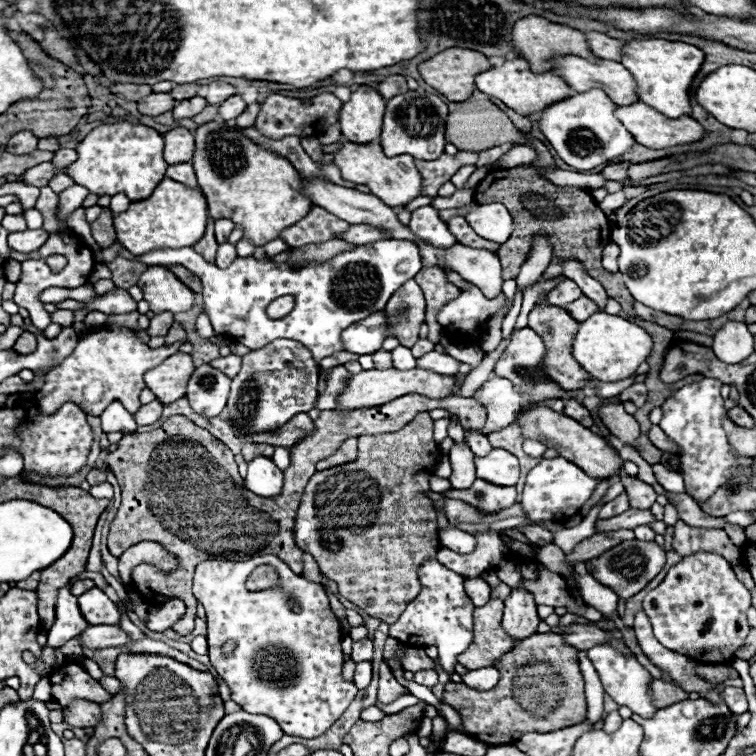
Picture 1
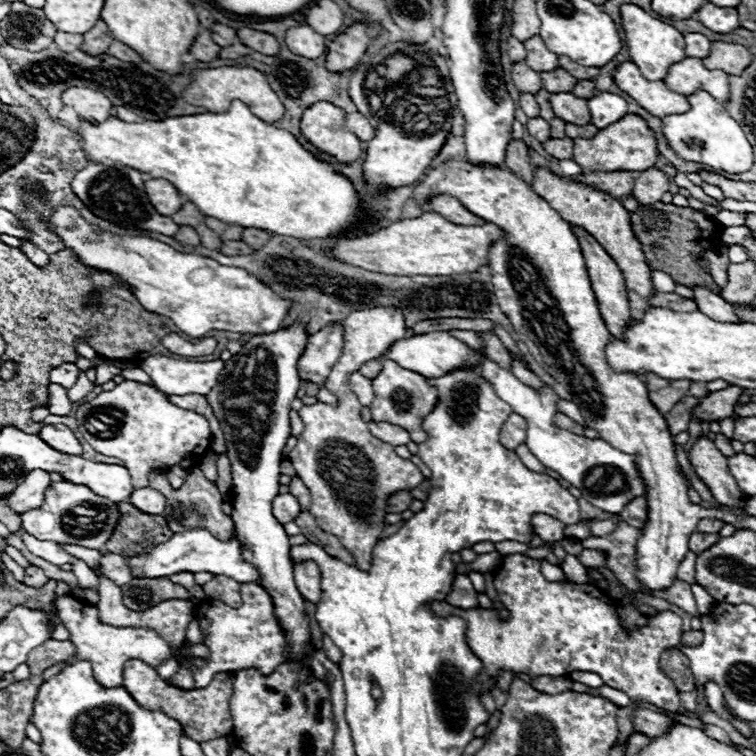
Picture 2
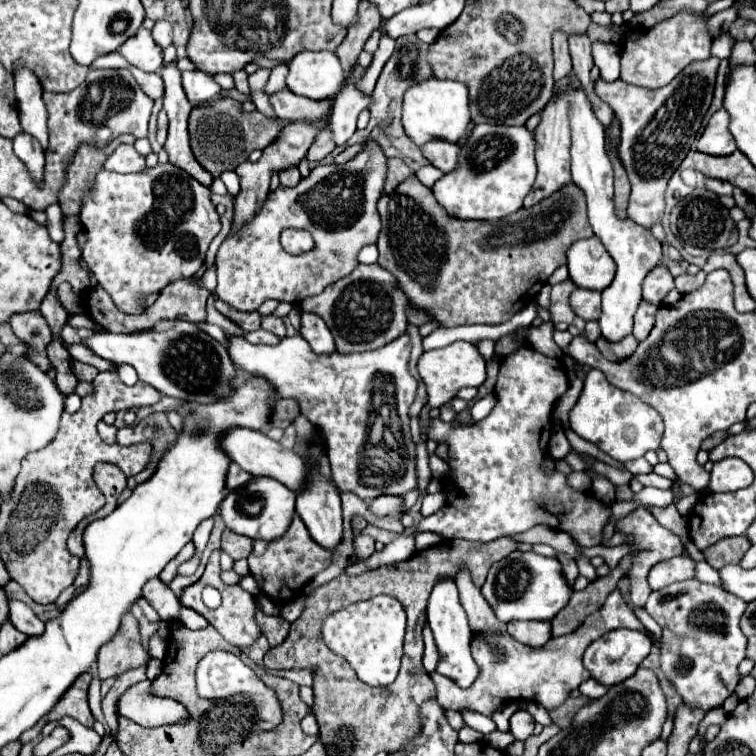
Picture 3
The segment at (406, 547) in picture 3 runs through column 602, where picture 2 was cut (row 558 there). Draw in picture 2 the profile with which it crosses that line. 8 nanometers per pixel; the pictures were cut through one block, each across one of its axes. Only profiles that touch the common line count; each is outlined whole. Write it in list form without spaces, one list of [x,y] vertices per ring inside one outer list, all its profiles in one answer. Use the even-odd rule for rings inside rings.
[[[508,554],[502,558],[502,564],[494,572],[494,588],[498,592],[498,600],[510,610],[508,622],[496,620],[496,610],[462,610],[454,608],[450,604],[434,604],[432,610],[440,616],[446,614],[460,614],[468,622],[468,644],[470,650],[482,660],[484,670],[480,674],[484,690],[490,686],[488,676],[498,676],[498,668],[504,668],[508,672],[516,674],[528,674],[528,676],[566,676],[570,672],[582,670],[582,672],[596,672],[606,686],[626,692],[634,700],[644,700],[650,704],[656,704],[664,710],[688,714],[688,710],[680,702],[680,694],[674,686],[674,682],[660,670],[660,654],[668,648],[680,646],[682,636],[682,618],[674,612],[660,612],[658,616],[650,618],[650,624],[634,630],[632,634],[626,634],[626,630],[620,626],[614,600],[610,600],[598,586],[592,584],[576,584],[568,578],[560,582],[548,582],[540,572],[540,560],[526,558],[522,554]]]

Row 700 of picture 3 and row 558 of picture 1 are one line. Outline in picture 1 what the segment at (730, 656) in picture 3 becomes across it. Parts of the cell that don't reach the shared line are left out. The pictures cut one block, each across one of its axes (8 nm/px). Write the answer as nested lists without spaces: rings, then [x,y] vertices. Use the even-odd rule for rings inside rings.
[[[710,552],[682,558],[668,570],[662,584],[644,598],[644,612],[660,644],[672,652],[708,664],[726,664],[734,658],[750,630],[746,620],[748,608],[750,592],[738,582],[732,566],[720,554]]]

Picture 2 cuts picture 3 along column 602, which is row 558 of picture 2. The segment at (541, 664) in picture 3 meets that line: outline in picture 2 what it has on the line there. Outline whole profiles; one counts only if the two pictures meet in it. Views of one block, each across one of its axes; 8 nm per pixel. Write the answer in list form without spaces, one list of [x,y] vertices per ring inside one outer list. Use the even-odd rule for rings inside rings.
[[[620,522],[612,534],[606,536],[590,536],[580,540],[584,548],[606,552],[606,568],[626,586],[638,590],[634,576],[634,560],[636,560],[636,540],[640,536],[638,528],[632,528],[626,522]]]

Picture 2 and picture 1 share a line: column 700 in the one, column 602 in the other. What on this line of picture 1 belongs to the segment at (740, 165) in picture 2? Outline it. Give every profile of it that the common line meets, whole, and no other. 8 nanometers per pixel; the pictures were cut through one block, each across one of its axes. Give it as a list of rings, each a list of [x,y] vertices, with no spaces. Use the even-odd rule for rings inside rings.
[[[594,88],[548,106],[540,114],[540,130],[566,164],[578,170],[592,170],[600,164],[608,164],[624,156],[636,144],[624,124],[616,120],[616,108],[618,106],[602,90]]]

